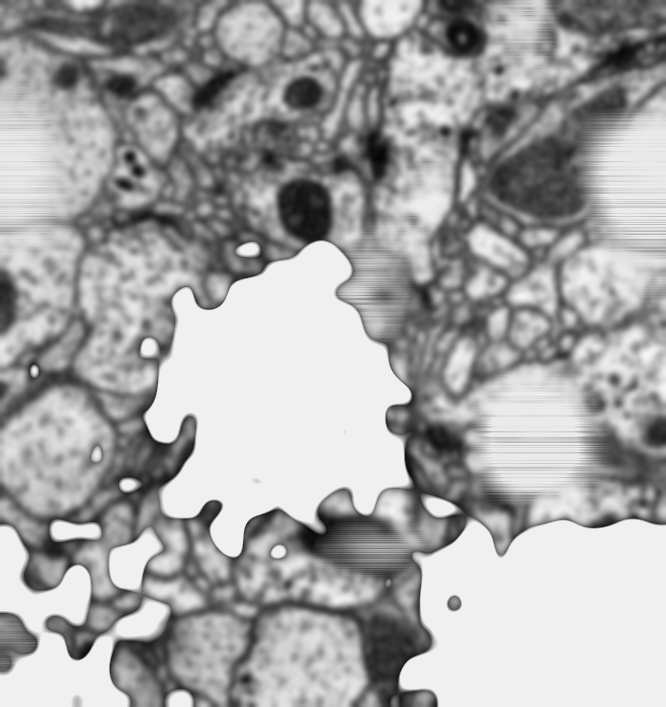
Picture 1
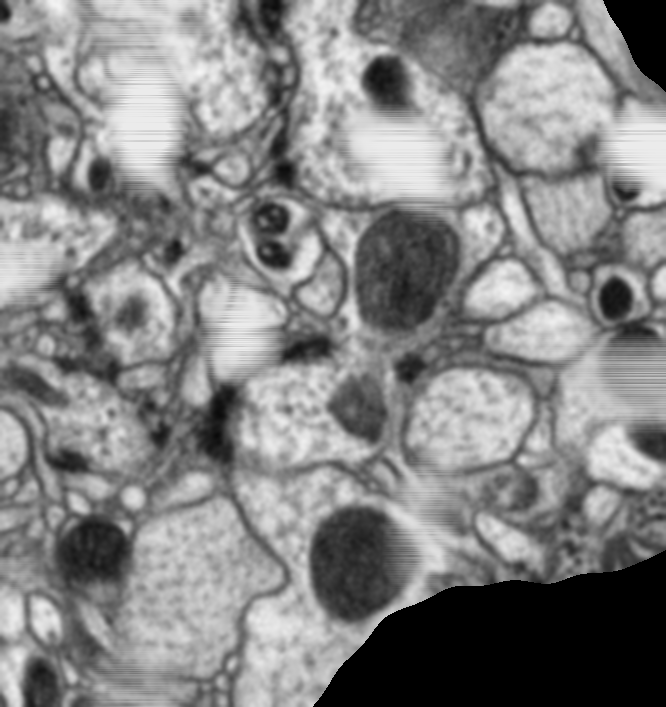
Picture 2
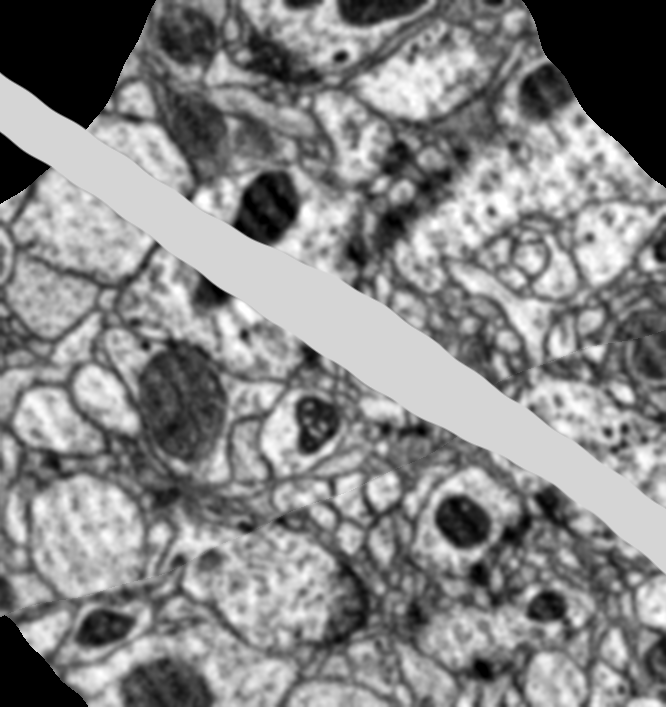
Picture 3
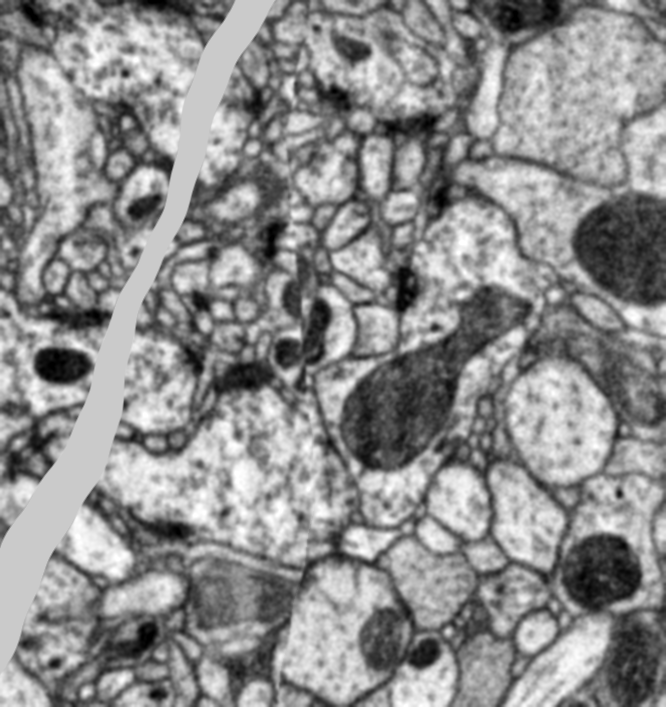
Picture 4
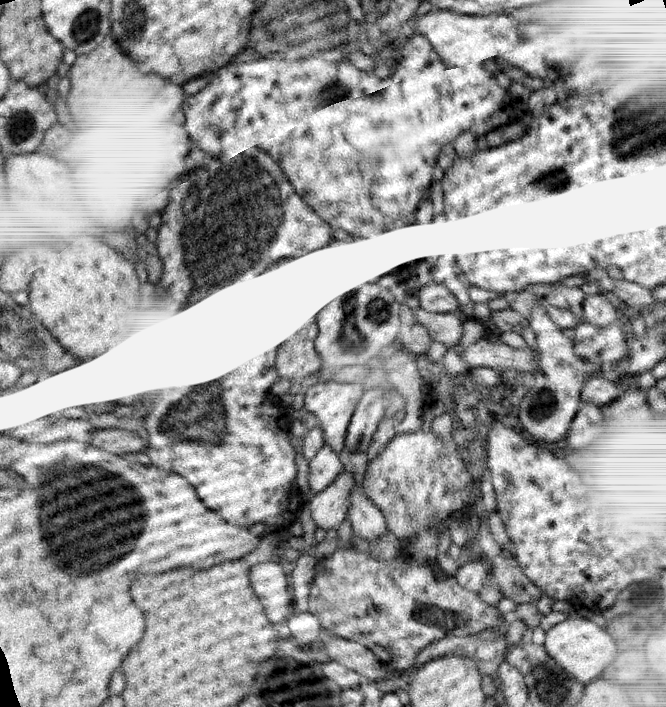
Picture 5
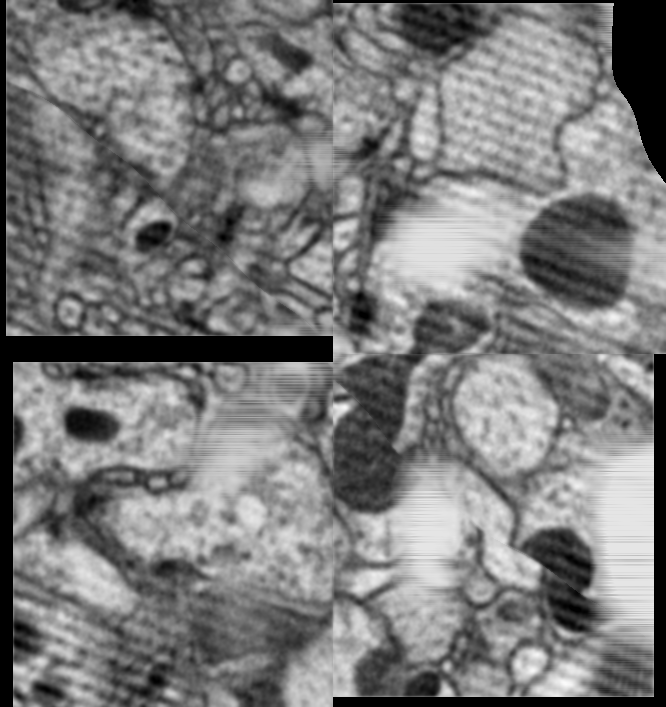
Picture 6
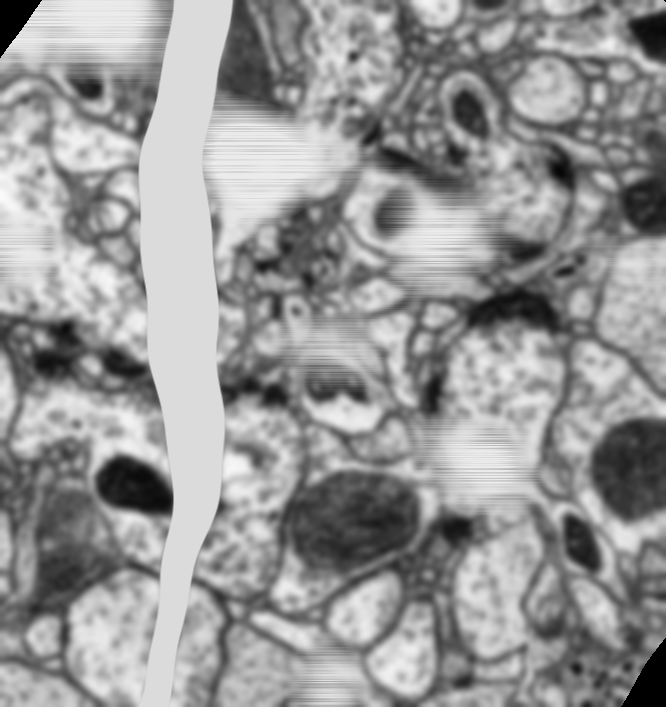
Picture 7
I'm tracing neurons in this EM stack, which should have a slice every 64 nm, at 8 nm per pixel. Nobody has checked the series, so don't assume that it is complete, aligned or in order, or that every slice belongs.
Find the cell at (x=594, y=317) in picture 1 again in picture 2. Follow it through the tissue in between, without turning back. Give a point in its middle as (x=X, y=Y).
(x=107, y=131)

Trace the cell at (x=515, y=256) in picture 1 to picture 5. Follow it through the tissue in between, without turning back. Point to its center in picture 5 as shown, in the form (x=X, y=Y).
(x=587, y=426)

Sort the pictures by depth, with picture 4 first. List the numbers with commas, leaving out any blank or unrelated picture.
4, 6, 5, 2, 7, 3, 1

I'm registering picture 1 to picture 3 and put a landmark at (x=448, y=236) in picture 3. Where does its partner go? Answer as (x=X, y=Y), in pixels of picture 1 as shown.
(x=476, y=397)

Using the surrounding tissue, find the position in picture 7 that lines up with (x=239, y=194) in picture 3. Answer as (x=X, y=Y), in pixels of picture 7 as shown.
(x=126, y=518)

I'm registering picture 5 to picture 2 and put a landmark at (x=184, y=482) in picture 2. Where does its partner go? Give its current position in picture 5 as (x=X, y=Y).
(x=275, y=581)

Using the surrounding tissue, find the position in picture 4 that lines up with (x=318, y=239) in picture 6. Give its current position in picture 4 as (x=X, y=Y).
(x=363, y=233)

